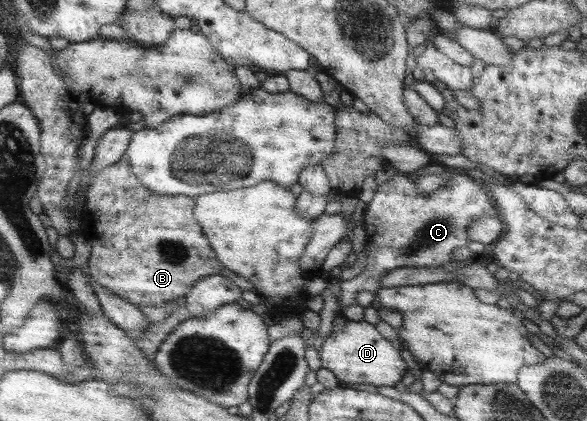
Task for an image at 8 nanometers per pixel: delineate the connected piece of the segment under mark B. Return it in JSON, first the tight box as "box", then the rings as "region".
{"box":[84,155,255,307],"region":[[[123,155],[114,165],[106,166],[95,176],[92,176],[89,185],[87,185],[86,190],[84,191],[84,196],[84,212],[87,211],[91,214],[91,218],[93,218],[93,230],[95,232],[91,237],[92,251],[88,261],[89,266],[87,266],[86,271],[91,279],[95,279],[95,282],[99,283],[103,289],[111,291],[113,295],[119,296],[119,298],[133,304],[135,307],[140,305],[161,307],[167,303],[179,301],[181,298],[183,299],[187,294],[187,291],[199,280],[211,277],[212,275],[222,275],[224,278],[231,281],[231,283],[235,284],[242,292],[255,292],[253,285],[251,285],[249,281],[241,279],[241,277],[235,275],[235,273],[231,273],[231,271],[225,269],[225,267],[221,267],[219,260],[215,259],[215,253],[213,253],[210,242],[207,240],[206,234],[203,234],[201,225],[194,217],[195,198],[185,195],[158,195],[151,192],[143,183],[140,183],[140,180],[131,172],[131,167],[128,165],[128,160],[125,155]]]}

